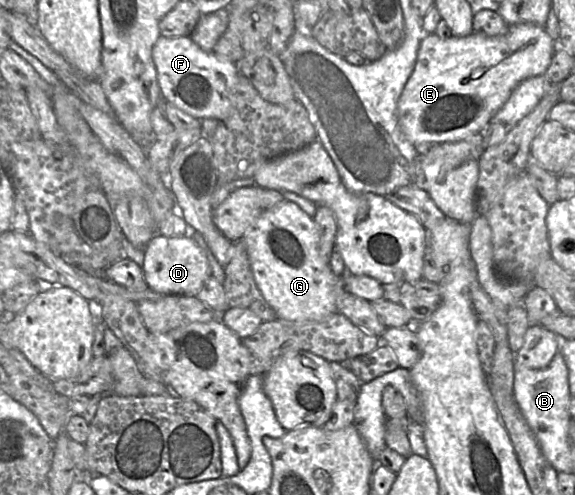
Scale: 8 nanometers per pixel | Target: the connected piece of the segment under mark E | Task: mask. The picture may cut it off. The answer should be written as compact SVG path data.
M531 23L509 25L507 33L498 36L487 36L484 34L473 32L466 37L452 36L448 39L441 39L436 34L426 35L420 43L415 67L409 79L407 80L402 94L398 100L397 116L399 127L402 133L404 134L406 139L417 148L418 153L419 151L427 150L429 147L435 144L444 142L456 142L464 140L474 134L481 133L488 126L491 118L506 103L511 93L520 82L530 77L544 75L548 66L551 63L552 57L555 52L556 43L548 35L545 28Z

